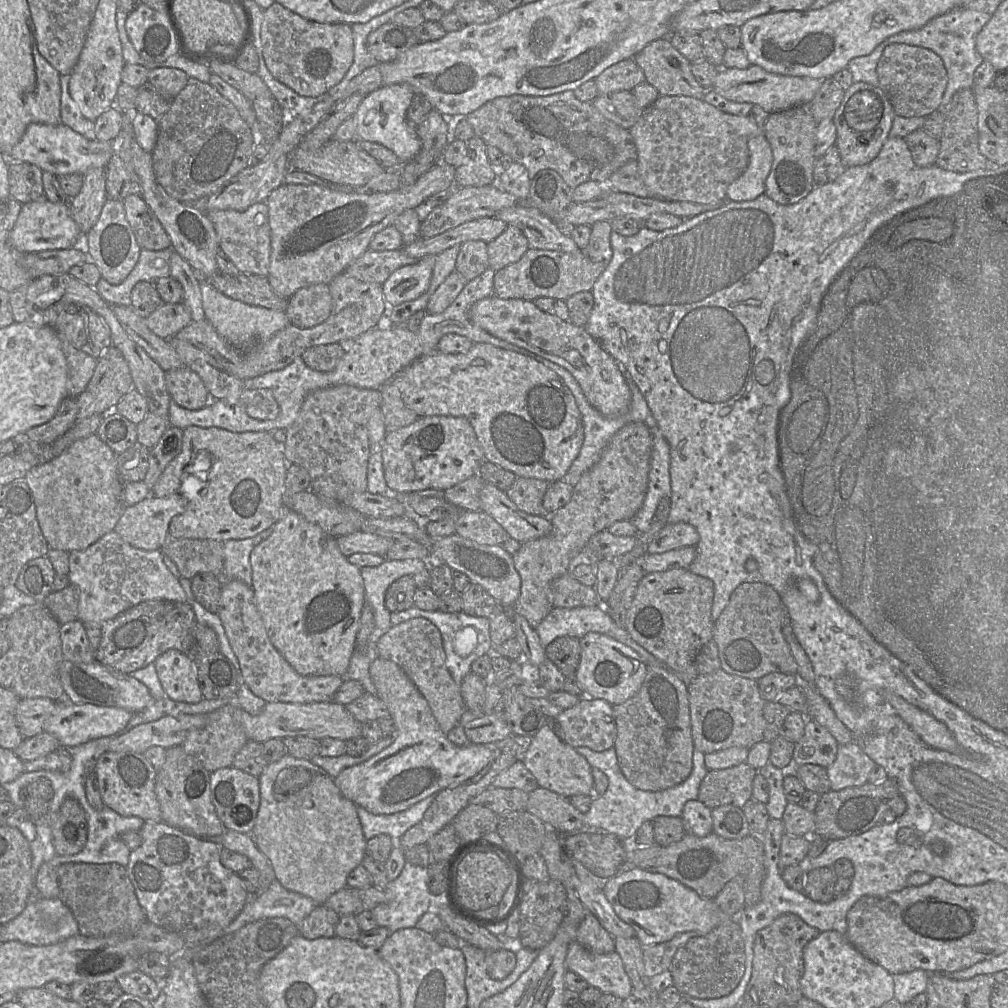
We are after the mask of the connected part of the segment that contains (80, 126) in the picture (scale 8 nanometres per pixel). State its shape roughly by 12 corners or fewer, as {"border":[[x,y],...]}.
{"border":[[70,74],[60,75],[61,123],[97,140],[85,118],[68,90]]}

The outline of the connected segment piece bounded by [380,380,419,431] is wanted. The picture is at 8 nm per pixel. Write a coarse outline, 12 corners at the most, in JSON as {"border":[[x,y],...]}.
{"border":[[381,388],[387,431],[405,427],[419,416],[403,401],[399,388]]}

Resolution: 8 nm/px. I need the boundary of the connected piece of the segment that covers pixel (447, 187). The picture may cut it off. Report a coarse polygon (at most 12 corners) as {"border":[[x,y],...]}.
{"border":[[440,161],[411,185],[282,184],[265,201],[268,280],[289,299],[375,234],[455,189]]}

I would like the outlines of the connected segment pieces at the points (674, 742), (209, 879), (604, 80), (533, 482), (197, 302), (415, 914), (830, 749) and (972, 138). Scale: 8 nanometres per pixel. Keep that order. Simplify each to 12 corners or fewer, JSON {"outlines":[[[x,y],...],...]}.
{"outlines":[[[648,666],[612,705],[618,764],[644,791],[693,769],[687,684]],[[145,822],[126,870],[147,920],[206,946],[249,893],[221,846]],[[634,58],[596,78],[598,95],[632,90],[646,81]],[[517,477],[506,494],[521,511],[548,516],[550,483]],[[176,251],[170,276],[192,321],[204,320],[200,275]],[[406,861],[372,913],[391,933],[436,906],[427,867]],[[807,718],[795,743],[794,765],[827,769],[838,742],[825,727]],[[973,89],[943,108],[935,165],[953,172],[987,168],[979,149]]]}

